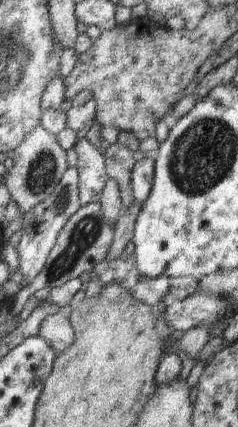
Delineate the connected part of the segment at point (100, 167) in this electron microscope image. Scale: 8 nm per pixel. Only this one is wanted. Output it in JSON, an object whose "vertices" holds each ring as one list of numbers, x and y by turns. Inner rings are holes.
{"vertices":[[89,136,77,140,73,148,78,154,79,202,82,206,99,203,109,178,105,157,99,148,91,144]]}

